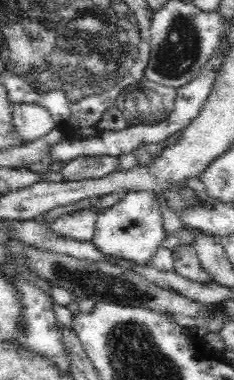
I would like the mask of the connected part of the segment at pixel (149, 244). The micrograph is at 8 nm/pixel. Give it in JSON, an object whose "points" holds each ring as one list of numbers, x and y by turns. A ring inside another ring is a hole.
{"points":[[144,191,123,195,123,199,97,215,91,243,101,255,116,261,128,261,130,265,148,265,164,239,162,213,158,198]]}

